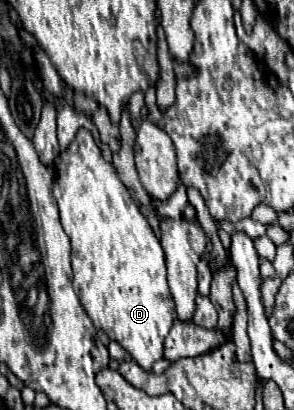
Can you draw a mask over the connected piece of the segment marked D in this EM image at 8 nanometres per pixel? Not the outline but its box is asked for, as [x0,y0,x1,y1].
[54,128,178,372]

